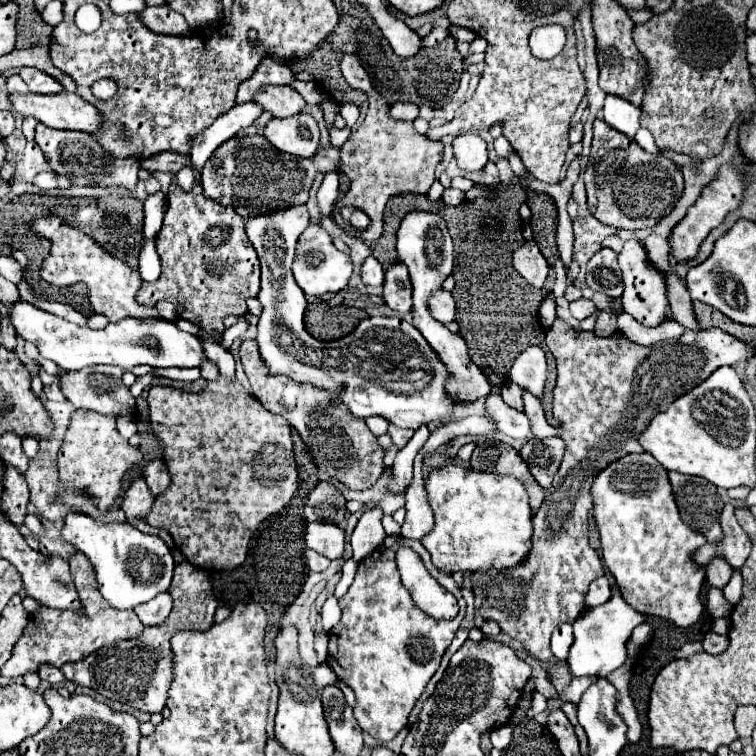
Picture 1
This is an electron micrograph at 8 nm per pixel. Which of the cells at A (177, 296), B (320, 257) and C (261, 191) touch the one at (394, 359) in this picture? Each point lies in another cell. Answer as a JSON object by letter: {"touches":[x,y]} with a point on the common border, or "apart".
{"A":{"touches":[257,256]},"B":{"touches":[293,261]},"C":{"touches":[277,211]}}

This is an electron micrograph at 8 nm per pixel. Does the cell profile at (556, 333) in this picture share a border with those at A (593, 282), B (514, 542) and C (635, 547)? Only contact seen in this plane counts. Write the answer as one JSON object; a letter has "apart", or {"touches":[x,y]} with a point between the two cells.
{"A":"apart","B":{"touches":[521,561]},"C":{"touches":[602,469]}}

